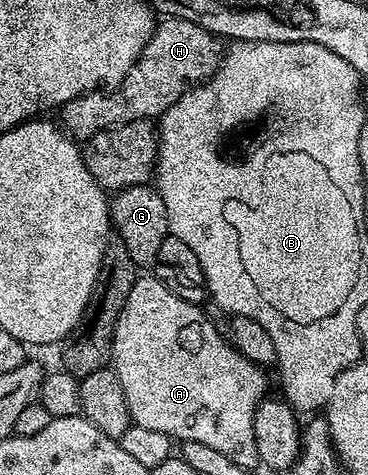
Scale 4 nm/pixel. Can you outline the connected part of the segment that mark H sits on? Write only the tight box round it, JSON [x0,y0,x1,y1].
[61,17,220,141]

